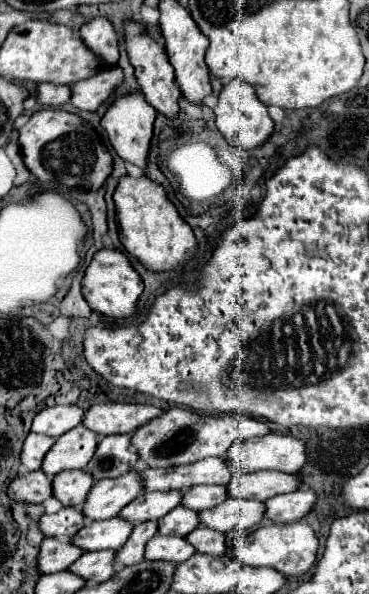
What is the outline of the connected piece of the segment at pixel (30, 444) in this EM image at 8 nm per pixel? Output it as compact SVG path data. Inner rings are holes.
M30 432L24 440L24 446L22 446L22 454L20 454L20 460L22 460L22 466L26 470L38 470L40 464L42 464L42 458L46 456L46 452L52 448L54 444L54 438L46 438L44 434L34 434Z

